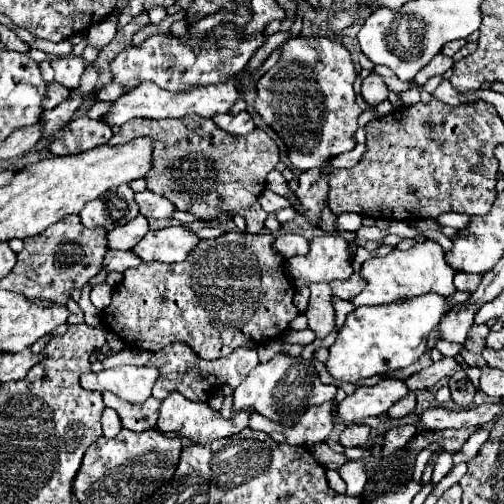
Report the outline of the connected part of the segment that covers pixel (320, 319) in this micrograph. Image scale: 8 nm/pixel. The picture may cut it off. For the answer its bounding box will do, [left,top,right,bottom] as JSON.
[305,284,335,340]

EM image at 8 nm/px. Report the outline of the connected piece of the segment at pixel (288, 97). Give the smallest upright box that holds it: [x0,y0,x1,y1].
[255,36,363,170]

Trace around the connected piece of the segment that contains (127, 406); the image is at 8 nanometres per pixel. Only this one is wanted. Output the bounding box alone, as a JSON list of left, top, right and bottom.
[103,392,161,432]

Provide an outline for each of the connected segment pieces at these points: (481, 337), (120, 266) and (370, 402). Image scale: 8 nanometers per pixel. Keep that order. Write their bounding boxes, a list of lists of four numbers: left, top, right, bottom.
[[463,324,491,366],[103,250,143,272],[339,378,407,422]]

